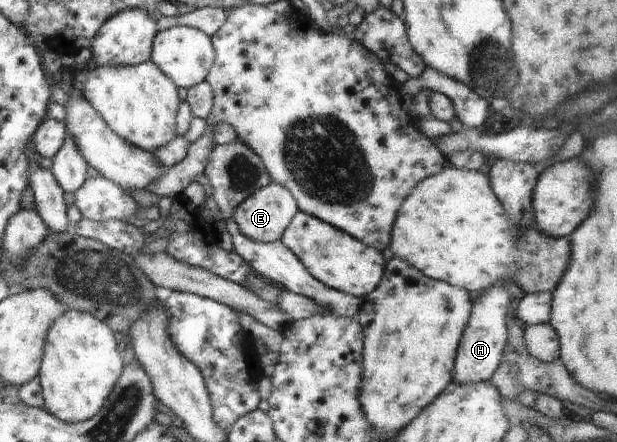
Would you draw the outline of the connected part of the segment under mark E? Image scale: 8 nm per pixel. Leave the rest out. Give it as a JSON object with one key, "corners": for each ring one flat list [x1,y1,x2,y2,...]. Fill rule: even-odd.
{"corners":[[270,182,239,204,233,211,231,218,247,238,260,243,270,243,281,240,284,230,289,226,297,211,297,203,289,190,277,183]]}

